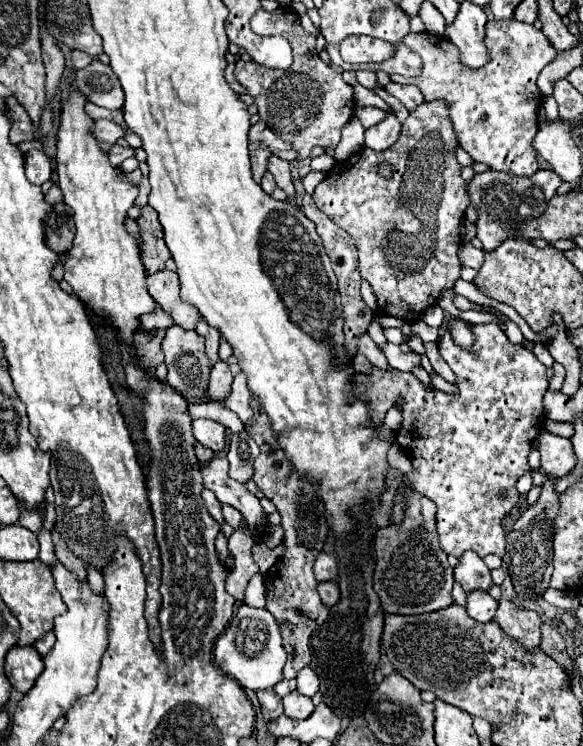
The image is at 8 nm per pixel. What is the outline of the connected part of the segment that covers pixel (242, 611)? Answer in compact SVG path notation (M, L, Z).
M241 604L237 608L233 620L213 646L213 664L249 690L273 688L279 680L283 680L281 670L285 666L285 660L287 654L273 614L265 608L251 608L247 604Z

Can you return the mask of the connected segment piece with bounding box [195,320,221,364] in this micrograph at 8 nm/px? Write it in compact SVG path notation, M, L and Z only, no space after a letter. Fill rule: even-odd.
M201 320L199 324L197 324L197 328L195 328L199 334L203 334L203 338L205 338L205 352L207 352L207 358L209 358L209 362L211 364L215 364L217 360L219 360L219 356L217 356L217 348L219 348L219 338L221 338L221 334L219 334L219 330L217 328L213 328L213 326L209 326L205 320Z

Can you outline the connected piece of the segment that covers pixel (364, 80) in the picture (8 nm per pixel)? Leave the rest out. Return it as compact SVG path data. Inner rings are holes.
M359 70L359 72L357 72L357 82L359 82L361 86L365 86L367 90L371 90L371 92L375 92L377 88L381 88L381 86L379 86L379 82L377 82L377 76L375 76L375 72Z

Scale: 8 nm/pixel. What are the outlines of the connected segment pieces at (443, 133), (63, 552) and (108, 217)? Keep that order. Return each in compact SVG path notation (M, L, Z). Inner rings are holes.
M445 100L425 102L409 112L409 118L403 122L399 140L391 148L385 152L363 148L349 160L337 162L329 170L327 178L319 182L311 194L317 208L355 240L359 250L359 272L371 284L373 294L377 296L377 306L387 316L401 318L405 322L421 318L429 306L437 304L439 294L445 288L453 288L455 280L459 278L459 226L469 206L469 196L465 190L465 180L461 178L461 164L455 158L455 148L457 138L449 120L449 104L445 104ZM379 162L391 164L391 178L381 178L377 174Z
M53 530L51 532L52 542L55 544L55 554L57 554L57 558L59 558L59 562L69 570L69 572L73 572L81 582L85 582L87 580L87 572L85 572L85 568L83 568L83 560L79 560L77 556L73 556L67 548L65 548L65 544L61 542L61 536Z
M71 88L69 100L61 112L61 124L59 124L59 134L57 134L59 188L63 192L63 202L69 208L73 208L73 220L75 220L75 240L61 262L63 264L63 278L73 286L75 294L91 306L91 310L95 314L109 318L109 322L121 334L119 340L129 346L133 332L139 328L139 316L153 312L157 308L157 302L147 292L145 270L139 262L139 246L137 246L135 238L123 226L127 210L133 206L133 202L137 198L137 186L133 186L127 180L121 180L119 168L113 168L109 164L107 152L101 148L101 144L93 136L93 120L83 110L85 100L87 98L81 92Z

